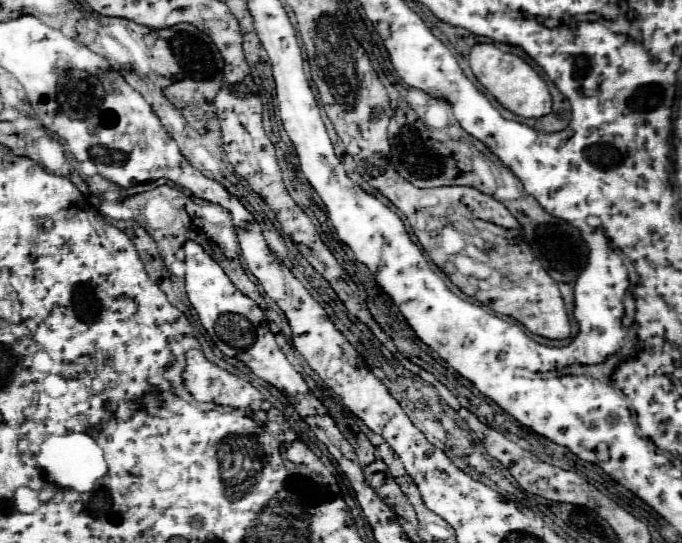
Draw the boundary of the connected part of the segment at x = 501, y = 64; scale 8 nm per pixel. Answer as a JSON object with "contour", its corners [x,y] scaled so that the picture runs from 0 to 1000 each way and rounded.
{"contour":[[[695,81],[689,92],[689,125],[701,151],[748,206],[768,217],[792,217],[809,206],[809,177],[801,151],[768,107],[736,96],[724,81]]]}

